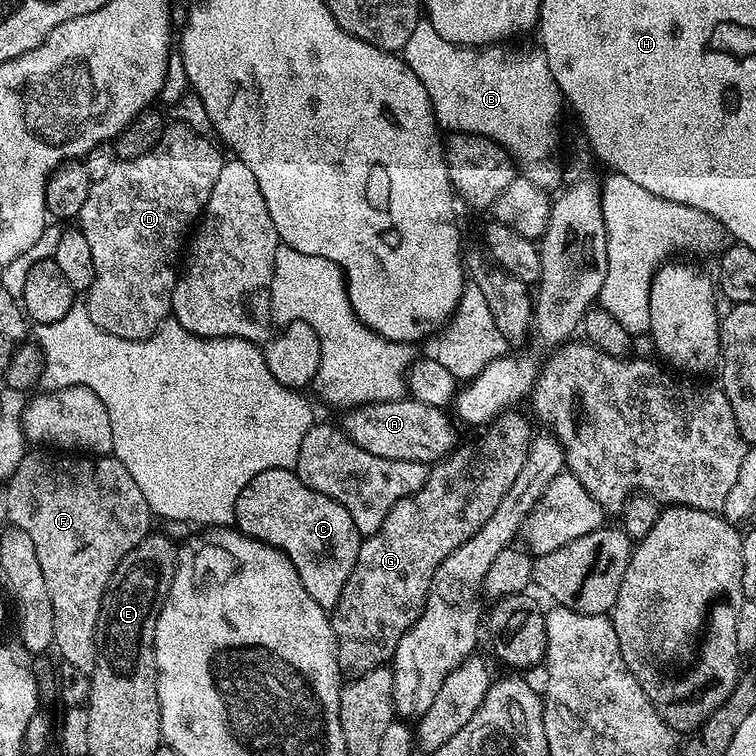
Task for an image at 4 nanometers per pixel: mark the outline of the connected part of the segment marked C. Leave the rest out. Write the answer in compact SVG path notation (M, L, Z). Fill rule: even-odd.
M291 468L262 470L238 494L235 527L250 538L274 546L294 562L306 594L325 610L335 608L356 565L362 539L350 510L318 490L310 490Z

